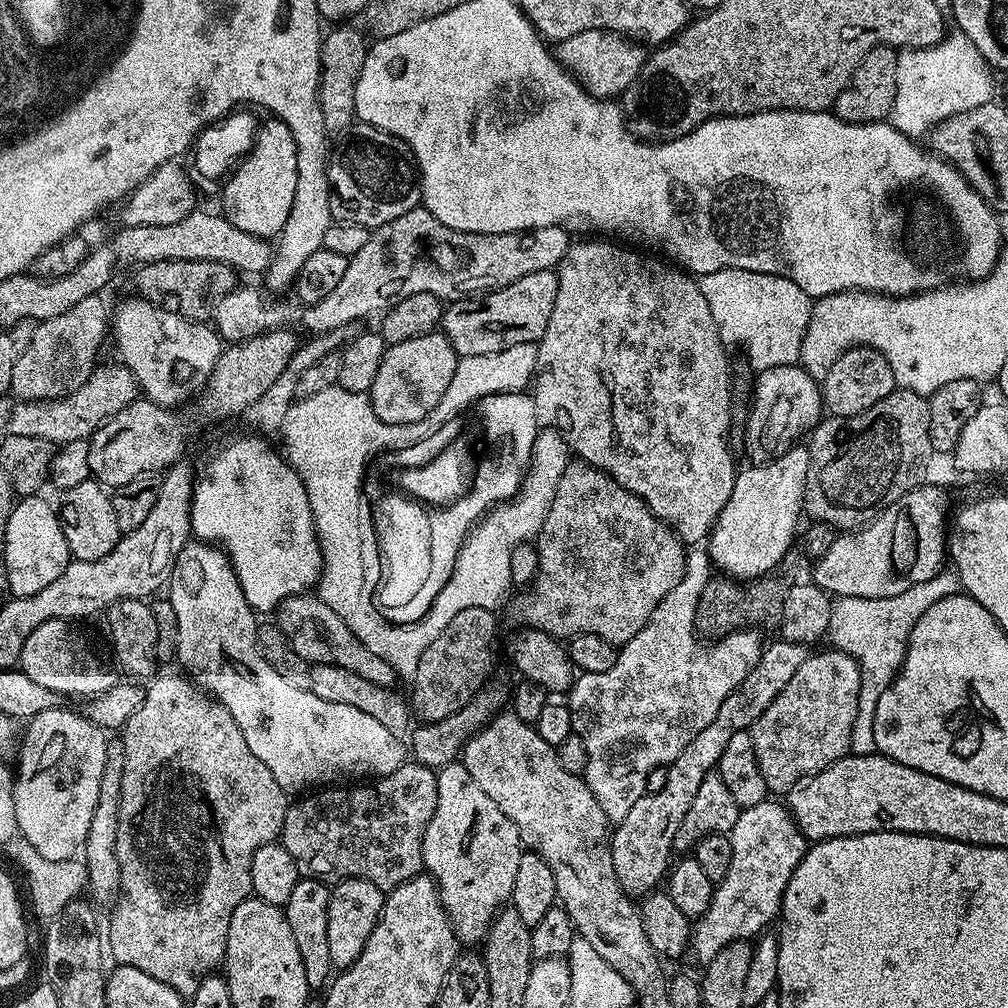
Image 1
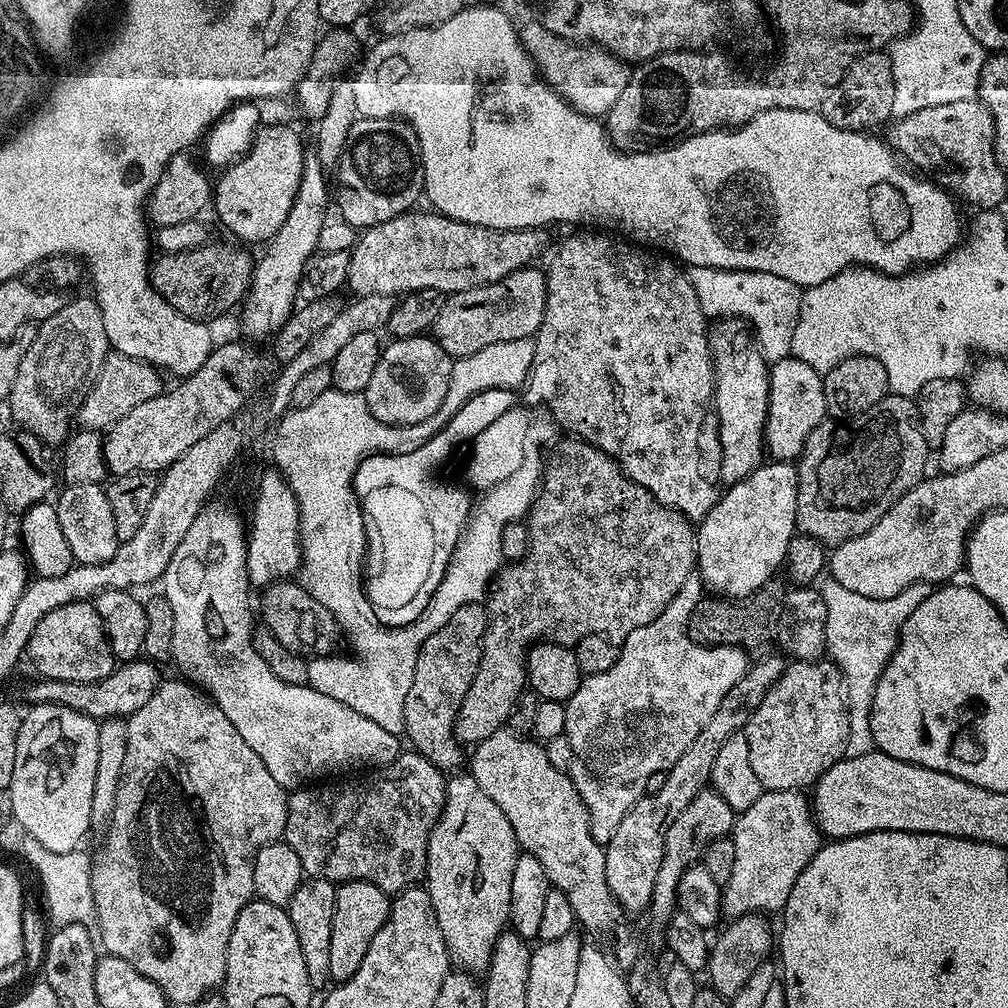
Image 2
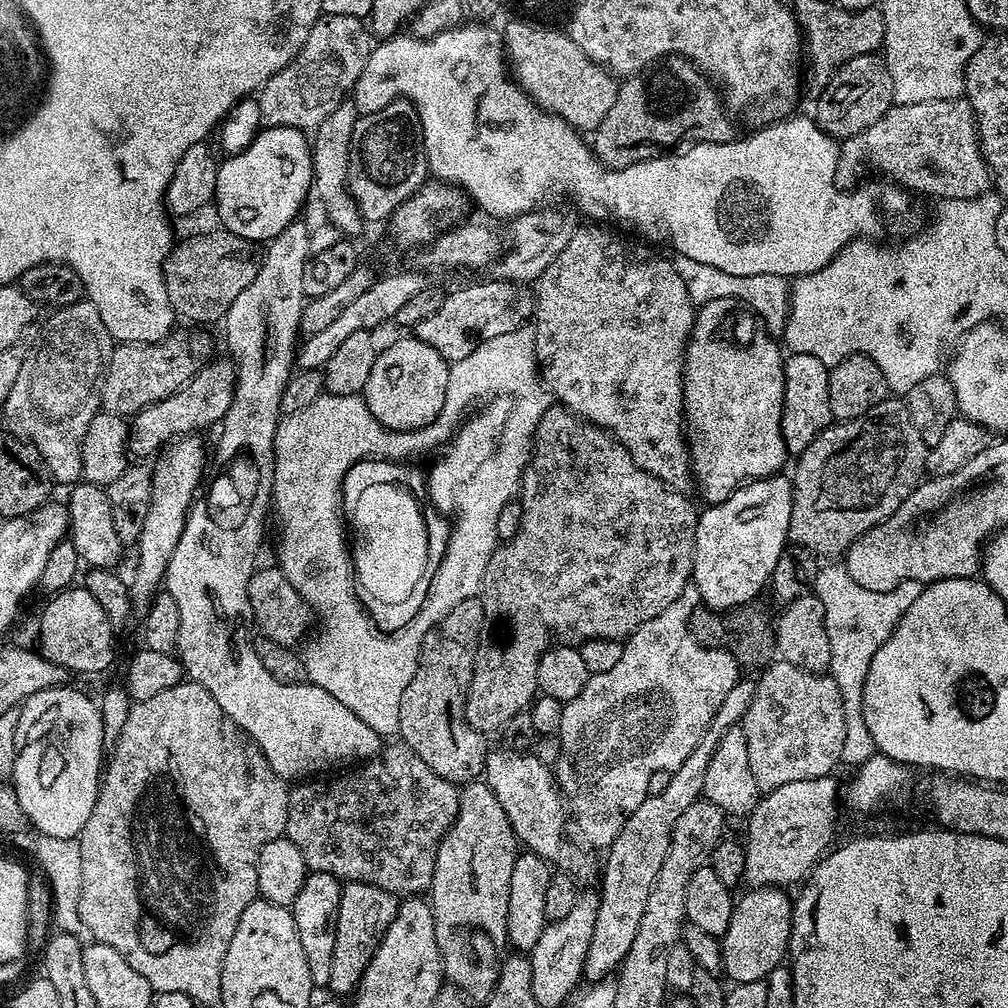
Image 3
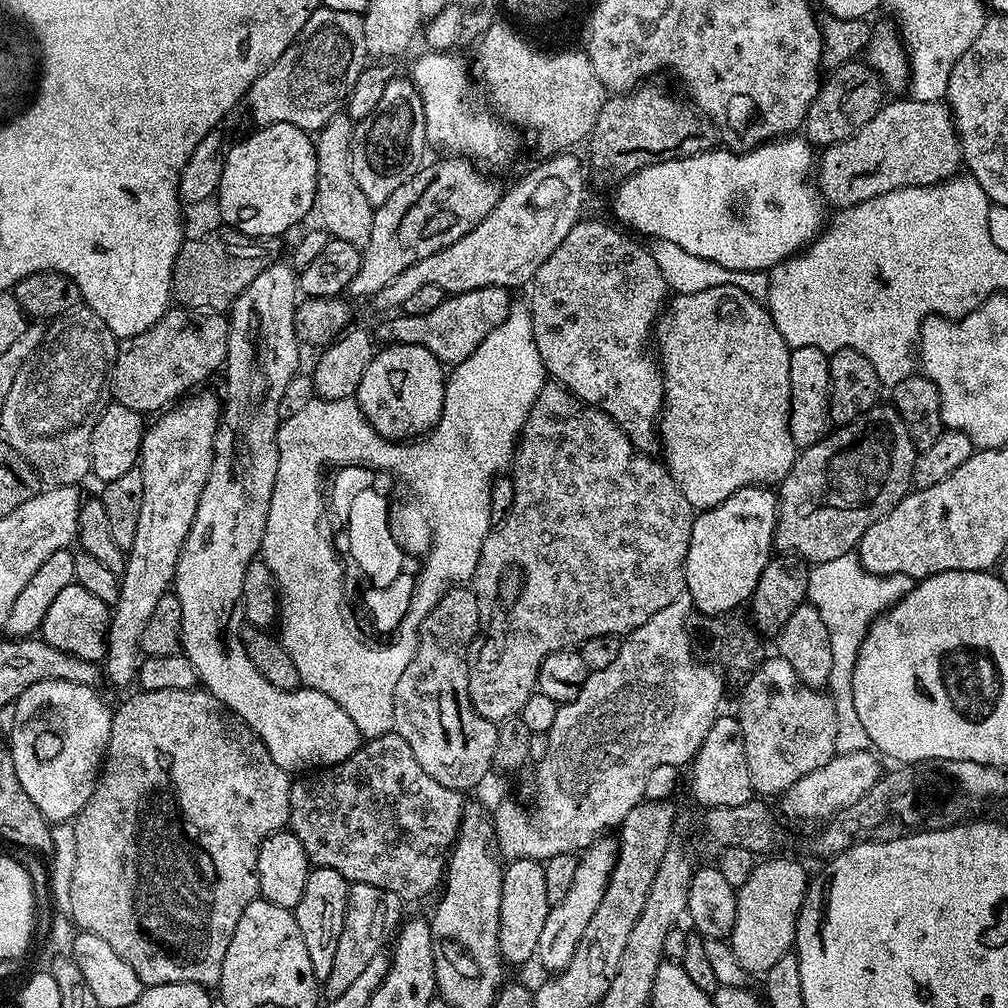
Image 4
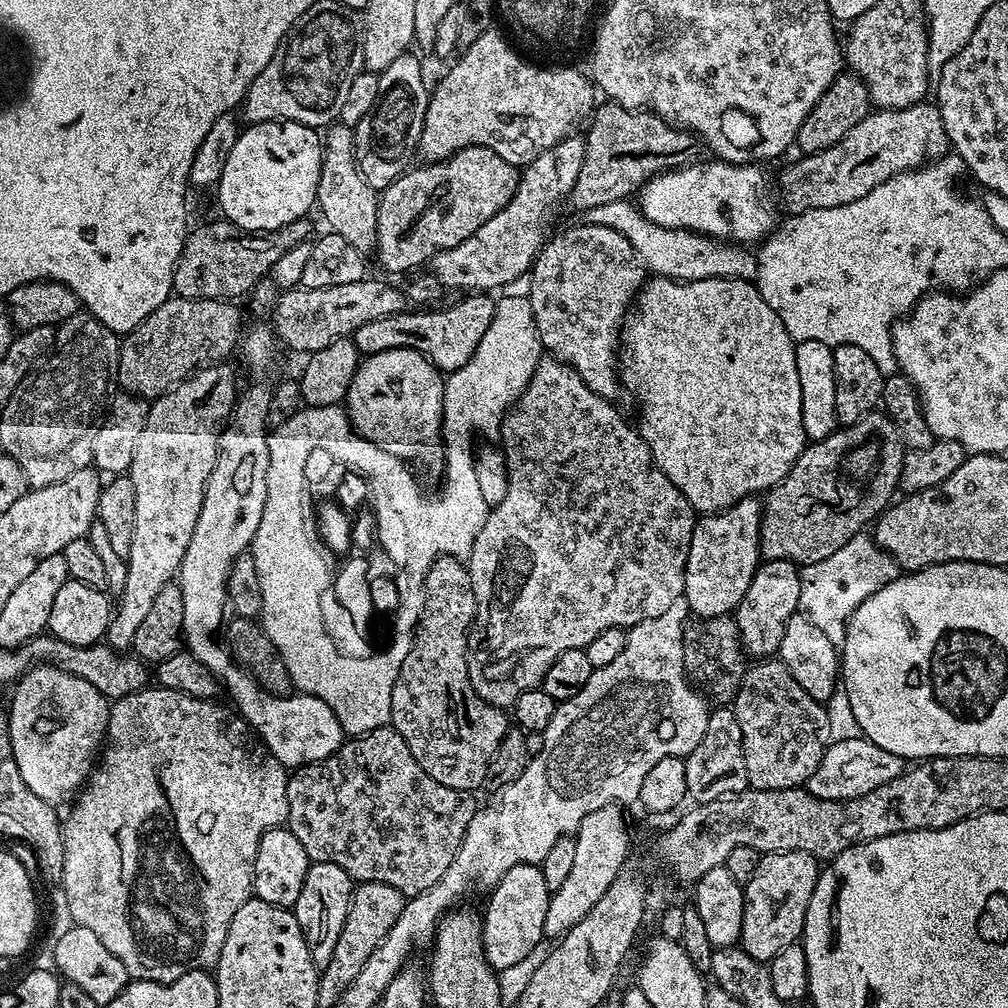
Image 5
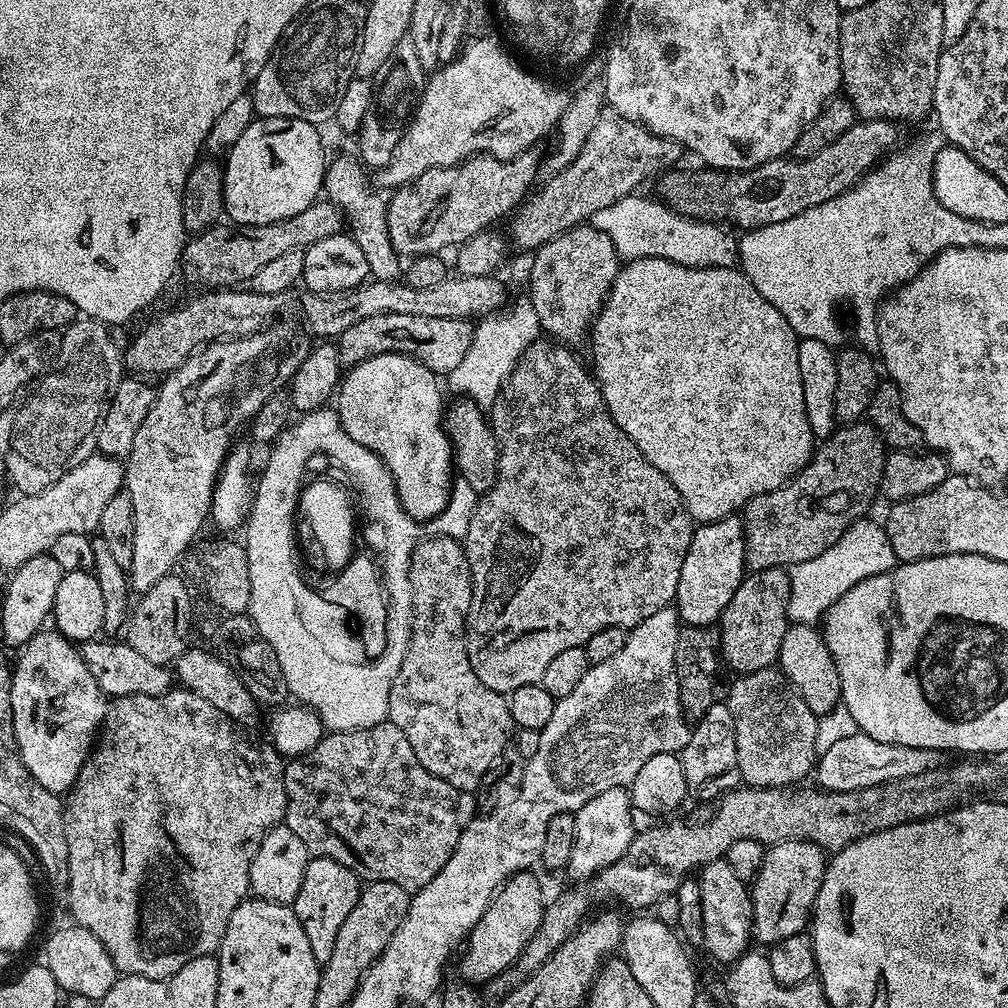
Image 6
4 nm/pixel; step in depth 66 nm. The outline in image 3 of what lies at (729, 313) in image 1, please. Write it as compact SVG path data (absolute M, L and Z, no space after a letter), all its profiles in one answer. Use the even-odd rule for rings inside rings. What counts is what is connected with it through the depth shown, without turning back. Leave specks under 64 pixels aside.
M676 256L672 260L672 266L682 278L682 282L686 284L686 294L690 294L693 305L714 302L718 298L731 298L751 309L769 333L783 333L784 324L788 320L790 291L789 281L785 277L774 274L750 274L749 276L726 274L726 270L718 270L718 266L706 266L706 262L694 262L694 258L685 256Z

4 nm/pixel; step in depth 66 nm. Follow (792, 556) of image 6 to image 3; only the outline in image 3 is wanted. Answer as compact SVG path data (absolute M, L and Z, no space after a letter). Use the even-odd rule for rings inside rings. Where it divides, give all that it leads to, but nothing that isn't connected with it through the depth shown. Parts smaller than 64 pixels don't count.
M889 398L878 402L878 406L866 410L866 414L862 414L853 420L841 420L829 424L828 427L822 430L822 434L818 434L818 438L814 438L814 442L810 442L810 446L806 446L804 452L795 457L796 469L790 472L792 509L790 510L790 526L788 527L789 541L810 550L818 558L843 557L844 553L848 551L848 547L858 537L869 532L875 524L881 524L886 518L890 518L890 514L894 514L894 510L898 510L898 506L902 506L902 502L906 502L906 498L910 498L912 491L922 483L922 477L925 475L928 463L928 450L929 445L922 442L922 434L918 434L918 430L914 430L914 422L910 422L907 403L900 398Z

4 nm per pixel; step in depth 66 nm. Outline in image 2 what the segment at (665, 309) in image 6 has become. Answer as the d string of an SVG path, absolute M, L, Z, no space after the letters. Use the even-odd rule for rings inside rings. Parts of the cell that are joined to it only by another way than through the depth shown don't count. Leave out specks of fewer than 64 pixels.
M724 318L710 328L712 366L716 374L714 420L720 423L720 476L725 485L737 484L766 460L764 427L768 421L768 370L760 345L749 325Z

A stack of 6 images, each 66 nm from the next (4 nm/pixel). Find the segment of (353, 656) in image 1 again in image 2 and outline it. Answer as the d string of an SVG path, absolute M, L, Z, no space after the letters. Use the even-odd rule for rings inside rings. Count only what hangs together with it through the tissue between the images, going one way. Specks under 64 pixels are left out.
M277 580L261 596L264 597L258 600L259 619L260 616L264 619L261 620L263 627L268 628L270 634L286 646L286 650L294 650L294 654L305 658L330 656L337 651L336 643L342 640L339 622L330 610L326 610L326 606L322 606L322 602L318 602L318 598L314 598L298 582Z

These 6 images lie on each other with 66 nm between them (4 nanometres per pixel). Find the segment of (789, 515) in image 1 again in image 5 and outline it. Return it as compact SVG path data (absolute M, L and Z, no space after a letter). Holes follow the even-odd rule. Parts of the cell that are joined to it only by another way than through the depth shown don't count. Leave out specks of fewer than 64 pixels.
M749 498L723 508L721 512L704 514L694 526L694 534L690 542L690 554L686 558L686 574L684 575L683 599L688 604L688 611L693 617L714 618L735 613L742 602L742 594L750 587L750 578L754 578L757 568L762 563L760 555L760 514L762 504L759 499Z

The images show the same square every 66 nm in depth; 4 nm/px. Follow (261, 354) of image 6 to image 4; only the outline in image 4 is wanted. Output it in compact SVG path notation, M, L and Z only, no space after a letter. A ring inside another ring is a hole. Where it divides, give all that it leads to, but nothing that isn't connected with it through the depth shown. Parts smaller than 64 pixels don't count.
M212 392L189 395L161 411L147 425L140 444L138 467L142 474L142 515L134 546L126 553L124 575L120 577L120 601L111 609L108 622L106 655L102 670L116 688L135 681L141 662L142 630L158 606L158 598L173 587L178 566L178 554L190 534L198 498L206 486L212 465L212 447L220 425L222 400Z

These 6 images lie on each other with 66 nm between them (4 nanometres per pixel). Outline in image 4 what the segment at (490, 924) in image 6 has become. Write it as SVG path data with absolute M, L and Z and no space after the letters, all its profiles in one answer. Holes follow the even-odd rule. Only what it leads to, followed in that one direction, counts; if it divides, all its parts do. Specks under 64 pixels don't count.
M513 860L504 868L502 904L498 922L500 955L509 965L524 964L536 956L538 937L546 926L549 905L546 902L546 874L538 860Z

